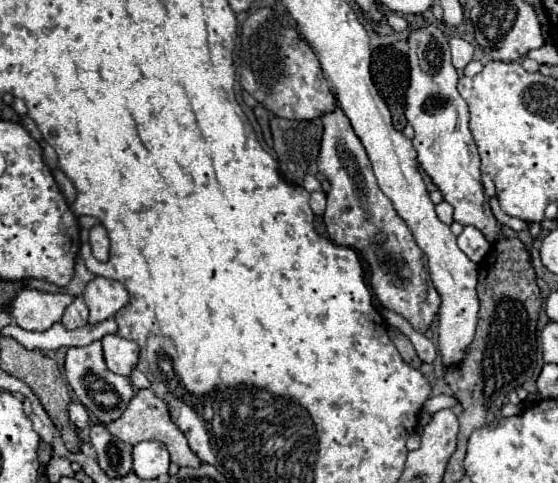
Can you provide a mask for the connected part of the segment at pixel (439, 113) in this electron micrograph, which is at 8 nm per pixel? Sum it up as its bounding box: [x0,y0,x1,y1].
[404,23,504,243]

